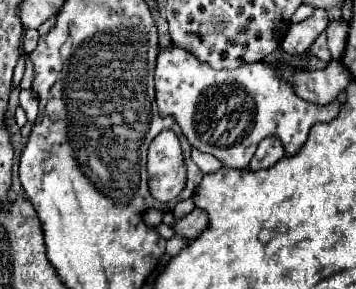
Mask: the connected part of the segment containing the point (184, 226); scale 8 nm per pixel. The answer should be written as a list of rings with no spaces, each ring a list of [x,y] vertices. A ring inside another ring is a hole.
[[[195,207],[189,215],[185,215],[183,219],[177,219],[175,223],[175,233],[181,233],[189,239],[197,239],[205,229],[209,227],[209,219],[207,219],[207,213],[199,207]]]

